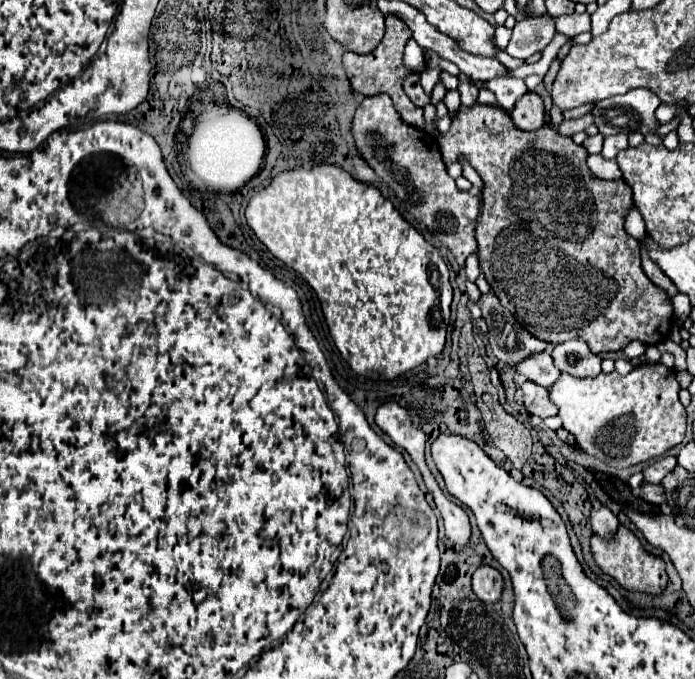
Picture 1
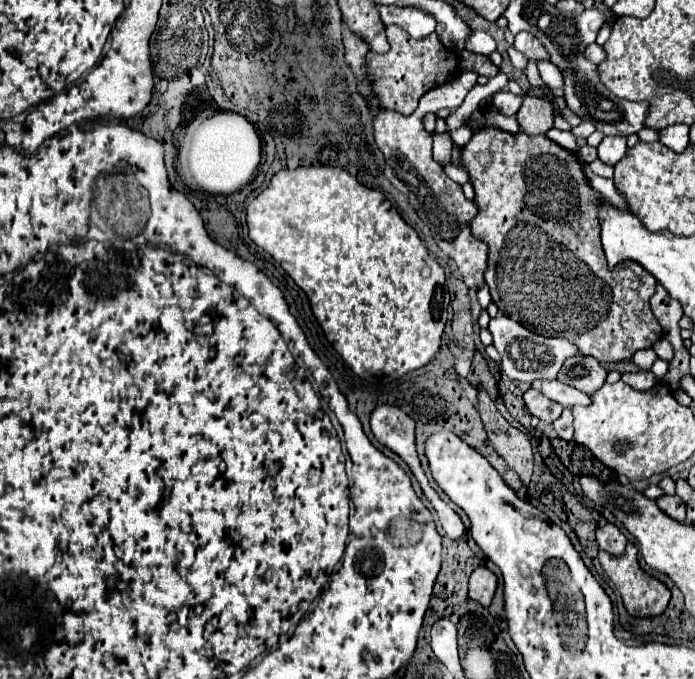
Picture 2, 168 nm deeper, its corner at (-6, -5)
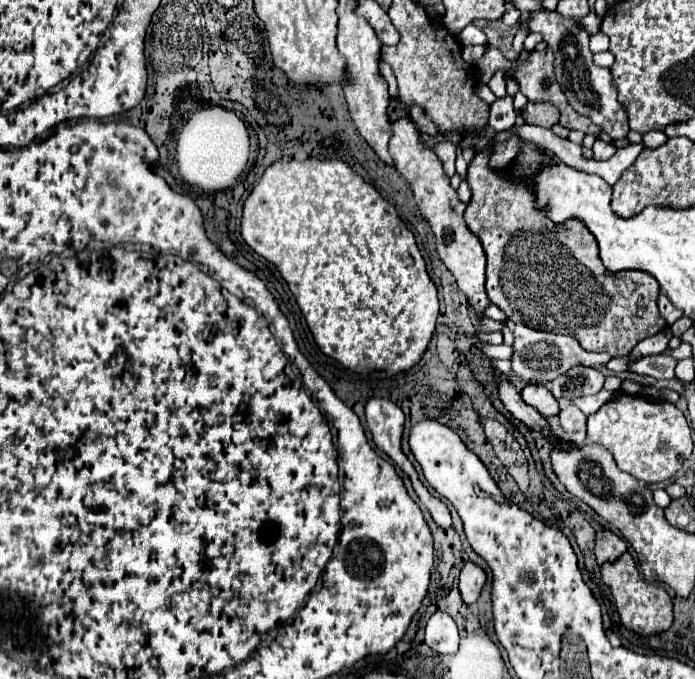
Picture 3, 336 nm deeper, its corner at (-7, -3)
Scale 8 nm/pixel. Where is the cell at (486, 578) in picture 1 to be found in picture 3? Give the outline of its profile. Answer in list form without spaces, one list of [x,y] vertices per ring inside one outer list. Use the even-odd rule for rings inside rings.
[[[467,561],[461,569],[461,575],[459,575],[459,591],[461,591],[461,597],[467,605],[473,605],[485,585],[485,571],[481,567],[477,567],[475,563]]]

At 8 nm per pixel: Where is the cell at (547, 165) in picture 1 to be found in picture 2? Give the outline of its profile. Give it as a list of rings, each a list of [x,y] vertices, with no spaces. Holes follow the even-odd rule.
[[[482,127],[464,145],[462,161],[468,169],[472,185],[476,189],[476,199],[474,201],[478,205],[478,215],[470,223],[472,235],[488,245],[488,267],[486,267],[486,273],[484,273],[484,281],[490,287],[492,301],[498,305],[498,309],[506,317],[522,323],[526,329],[534,331],[536,335],[568,339],[570,343],[574,343],[578,347],[578,351],[582,355],[592,355],[600,363],[630,359],[638,349],[654,347],[654,343],[662,339],[662,327],[660,327],[658,319],[654,317],[654,313],[650,309],[650,297],[656,291],[656,279],[642,265],[638,265],[636,261],[622,261],[614,269],[608,269],[608,261],[606,261],[606,255],[604,255],[604,249],[602,249],[602,243],[600,243],[598,191],[592,189],[592,185],[588,183],[588,177],[584,175],[584,169],[582,169],[582,161],[572,151],[568,151],[568,149],[560,147],[558,143],[550,141],[546,135],[534,135],[532,137],[532,135],[526,135],[526,133],[508,133],[508,131],[502,131],[498,127]]]

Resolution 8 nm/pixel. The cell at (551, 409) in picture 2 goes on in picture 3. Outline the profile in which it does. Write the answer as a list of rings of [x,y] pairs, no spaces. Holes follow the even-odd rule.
[[[529,383],[523,387],[521,391],[521,397],[527,405],[535,407],[543,417],[549,417],[549,415],[557,415],[559,413],[559,405],[555,401],[555,397],[539,383]]]

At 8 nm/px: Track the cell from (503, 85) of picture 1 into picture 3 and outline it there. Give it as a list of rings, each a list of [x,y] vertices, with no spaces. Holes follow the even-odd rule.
[[[503,97],[497,99],[491,105],[491,117],[489,117],[489,127],[495,131],[507,131],[515,125],[515,109],[513,109],[513,97]]]

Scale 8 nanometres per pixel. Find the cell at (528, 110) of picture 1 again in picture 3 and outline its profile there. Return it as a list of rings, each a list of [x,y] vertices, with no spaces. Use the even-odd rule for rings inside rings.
[[[539,101],[539,103],[527,103],[521,111],[525,123],[529,125],[541,125],[541,127],[553,127],[555,123],[559,123],[559,109],[553,103],[547,101]]]

